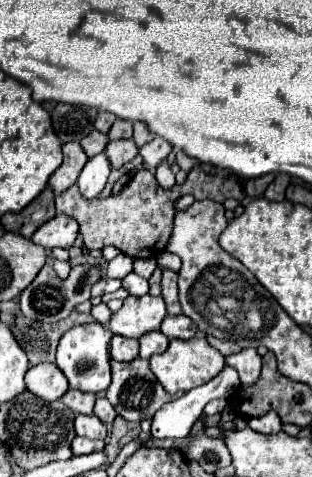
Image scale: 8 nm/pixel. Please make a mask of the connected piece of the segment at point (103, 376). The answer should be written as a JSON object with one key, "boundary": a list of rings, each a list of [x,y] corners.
{"boundary":[[[97,322],[83,324],[67,330],[57,346],[57,366],[63,370],[63,374],[69,380],[69,386],[81,392],[99,394],[105,392],[111,384],[111,370],[109,370],[109,342],[113,332]]]}

